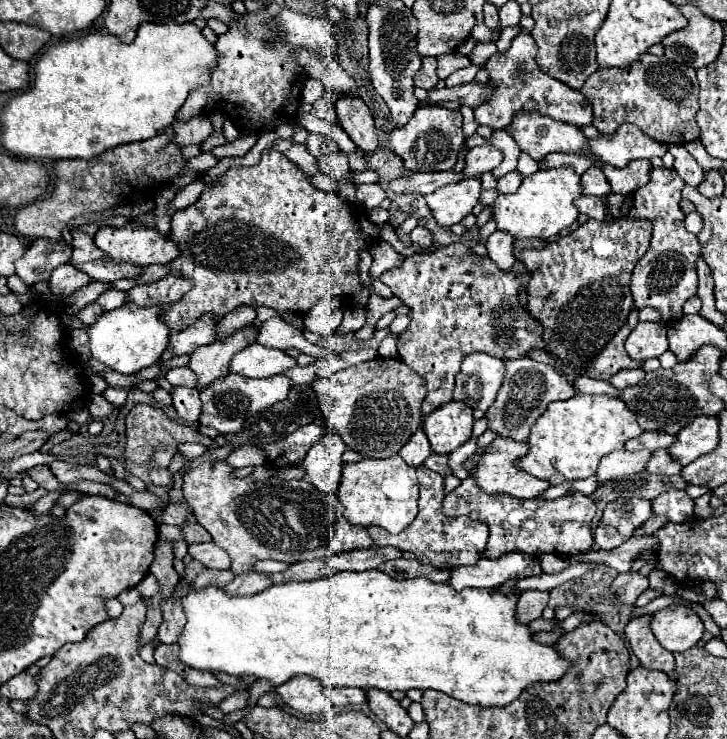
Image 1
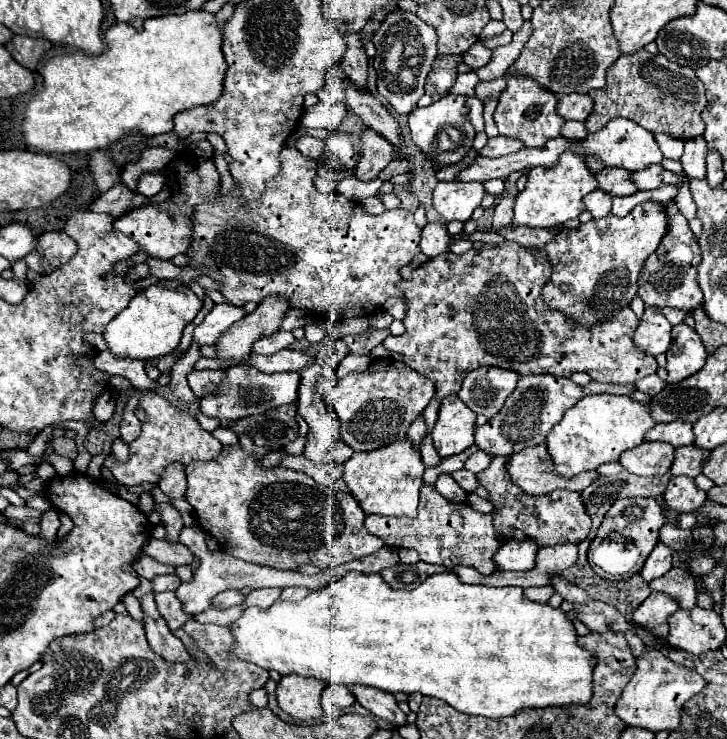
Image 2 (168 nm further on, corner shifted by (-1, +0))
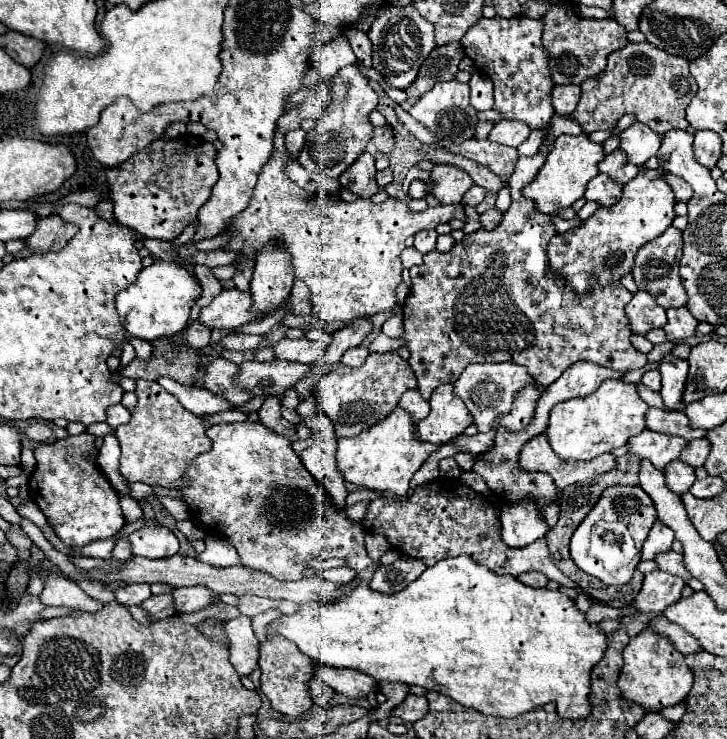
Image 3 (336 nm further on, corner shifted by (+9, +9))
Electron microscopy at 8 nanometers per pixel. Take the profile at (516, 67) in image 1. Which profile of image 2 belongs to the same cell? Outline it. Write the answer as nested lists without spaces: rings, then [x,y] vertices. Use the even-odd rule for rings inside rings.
[[[558,94],[556,110],[564,120],[586,120],[592,112],[592,98],[588,94]]]

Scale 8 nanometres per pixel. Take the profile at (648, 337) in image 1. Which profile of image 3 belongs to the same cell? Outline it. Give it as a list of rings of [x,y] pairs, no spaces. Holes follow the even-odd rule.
[[[638,291],[626,305],[626,315],[634,335],[646,335],[656,327],[666,325],[666,311],[646,291]]]

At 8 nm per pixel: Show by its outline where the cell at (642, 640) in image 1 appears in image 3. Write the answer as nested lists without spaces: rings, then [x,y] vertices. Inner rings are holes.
[[[656,569],[644,577],[644,585],[630,605],[640,613],[662,613],[680,599],[682,587],[684,581],[680,577]]]

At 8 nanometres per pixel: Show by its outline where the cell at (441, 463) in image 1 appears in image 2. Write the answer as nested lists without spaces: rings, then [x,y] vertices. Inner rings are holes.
[[[458,470],[458,472],[452,474],[452,478],[454,478],[454,480],[456,480],[468,494],[472,494],[472,492],[480,486],[476,474],[472,474],[472,472],[468,472],[468,470]]]

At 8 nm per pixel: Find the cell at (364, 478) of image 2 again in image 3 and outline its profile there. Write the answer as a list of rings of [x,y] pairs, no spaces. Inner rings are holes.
[[[404,409],[394,411],[396,413],[390,413],[390,417],[382,421],[382,425],[374,425],[374,429],[366,429],[366,433],[360,433],[358,437],[338,439],[336,463],[344,479],[358,487],[366,487],[380,493],[392,493],[396,497],[406,497],[412,475],[438,447],[418,441],[418,437],[414,435],[416,423],[410,419],[410,415]]]

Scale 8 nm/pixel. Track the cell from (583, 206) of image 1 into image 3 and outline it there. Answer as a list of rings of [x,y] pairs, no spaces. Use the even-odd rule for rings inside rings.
[[[596,175],[590,183],[588,189],[584,193],[584,199],[588,201],[598,201],[600,205],[612,205],[614,201],[618,201],[618,197],[622,195],[622,185],[618,185],[616,181],[612,181],[606,175]]]

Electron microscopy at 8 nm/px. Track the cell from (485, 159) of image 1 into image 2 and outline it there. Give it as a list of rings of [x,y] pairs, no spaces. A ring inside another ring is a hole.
[[[496,136],[496,138],[490,138],[488,144],[482,148],[482,156],[488,156],[488,158],[498,158],[498,156],[506,156],[506,154],[512,154],[516,150],[524,148],[524,144],[516,138],[504,138],[504,136]]]

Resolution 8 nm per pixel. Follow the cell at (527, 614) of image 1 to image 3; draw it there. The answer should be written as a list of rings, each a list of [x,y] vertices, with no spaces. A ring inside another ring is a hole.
[[[522,573],[518,575],[518,581],[522,581],[528,587],[546,587],[548,579],[542,573]]]

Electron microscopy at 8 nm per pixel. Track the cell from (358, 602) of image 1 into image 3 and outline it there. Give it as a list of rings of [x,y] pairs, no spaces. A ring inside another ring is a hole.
[[[452,557],[452,559],[438,561],[434,567],[428,567],[416,581],[412,581],[406,589],[402,589],[398,593],[378,593],[378,591],[370,589],[368,583],[372,579],[372,573],[374,573],[372,567],[366,567],[364,571],[360,571],[354,577],[354,581],[358,581],[358,585],[354,589],[350,589],[348,587],[350,583],[346,583],[344,589],[342,587],[336,589],[334,599],[330,603],[302,603],[302,605],[298,605],[296,613],[292,613],[292,615],[284,615],[282,613],[278,619],[274,619],[272,623],[266,625],[266,633],[268,635],[278,633],[278,635],[290,639],[292,643],[296,643],[296,647],[304,655],[308,655],[310,659],[316,659],[320,663],[326,663],[330,667],[356,669],[356,671],[362,671],[362,673],[374,677],[378,683],[392,681],[392,683],[404,683],[404,685],[420,685],[424,689],[448,695],[450,699],[458,701],[460,705],[476,709],[476,711],[480,711],[484,715],[518,717],[518,715],[522,715],[522,713],[526,713],[530,709],[542,707],[546,703],[554,703],[558,715],[564,717],[564,719],[582,719],[584,715],[590,713],[590,703],[588,703],[590,671],[602,659],[602,655],[606,651],[606,635],[602,631],[598,631],[596,625],[586,623],[584,615],[574,607],[574,601],[568,599],[566,595],[562,595],[558,591],[526,587],[516,577],[512,577],[512,575],[496,575],[490,569],[476,565],[468,557]]]

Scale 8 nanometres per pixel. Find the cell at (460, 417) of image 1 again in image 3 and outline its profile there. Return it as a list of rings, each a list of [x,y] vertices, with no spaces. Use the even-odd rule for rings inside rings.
[[[440,385],[430,397],[430,415],[418,421],[418,437],[442,445],[460,435],[472,423],[464,401],[452,393],[452,385]]]

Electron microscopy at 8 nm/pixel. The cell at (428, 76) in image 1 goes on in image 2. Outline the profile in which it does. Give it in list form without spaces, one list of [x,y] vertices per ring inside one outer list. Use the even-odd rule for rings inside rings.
[[[438,56],[432,72],[426,78],[426,94],[432,98],[442,98],[450,92],[452,84],[456,82],[458,70],[456,66],[462,62],[462,56]]]

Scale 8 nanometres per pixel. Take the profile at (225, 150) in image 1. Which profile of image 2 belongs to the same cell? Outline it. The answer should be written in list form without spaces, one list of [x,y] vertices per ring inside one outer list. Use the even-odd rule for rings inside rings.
[[[176,156],[164,170],[170,198],[164,202],[150,202],[138,210],[130,210],[122,218],[114,220],[114,228],[130,238],[152,258],[170,260],[176,254],[184,254],[192,240],[192,212],[194,206],[208,202],[220,190],[220,174],[214,166],[212,158],[196,158],[196,156]]]

